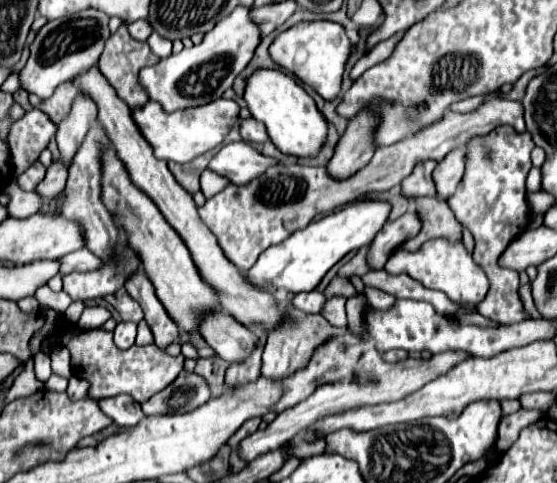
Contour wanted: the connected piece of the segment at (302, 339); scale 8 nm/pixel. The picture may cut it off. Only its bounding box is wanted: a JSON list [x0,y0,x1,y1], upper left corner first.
[261,303,348,379]

